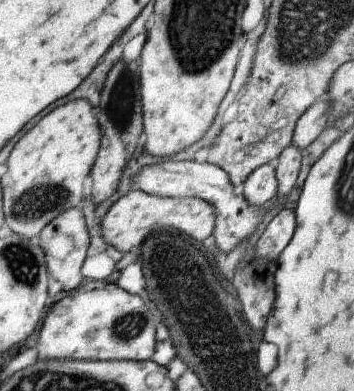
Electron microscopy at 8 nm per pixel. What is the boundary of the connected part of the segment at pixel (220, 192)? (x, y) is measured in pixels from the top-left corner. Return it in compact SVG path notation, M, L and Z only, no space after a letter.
M165 159L155 162L153 165L144 165L135 172L131 178L132 187L141 190L152 196L162 198L201 198L211 202L216 209L216 224L214 227L215 241L221 252L227 253L235 248L237 243L249 237L262 221L263 215L268 212L268 205L255 207L251 205L243 195L235 195L232 181L228 178L227 172L218 165L204 162L198 163L193 160Z

